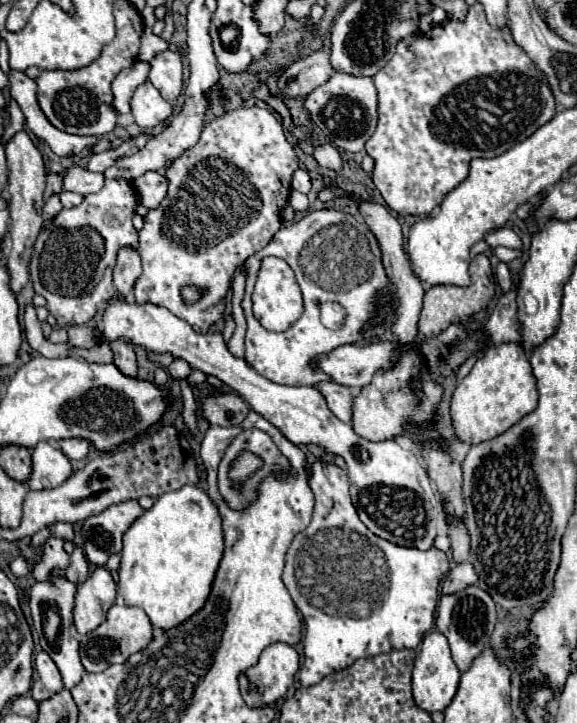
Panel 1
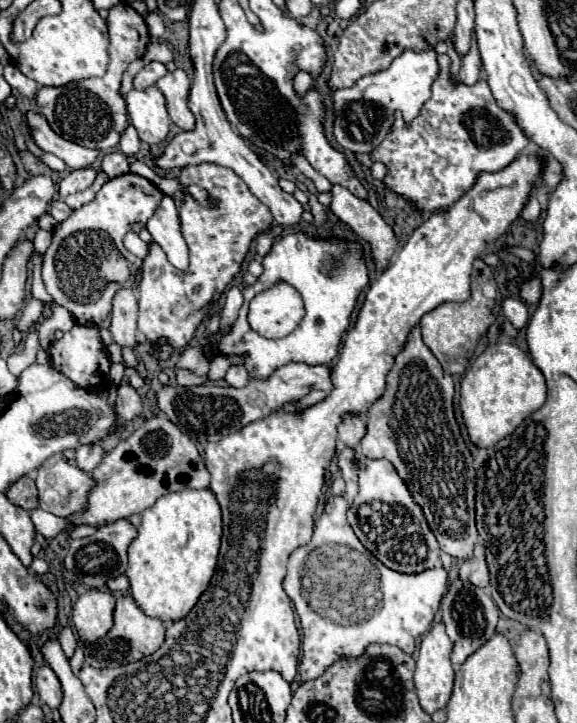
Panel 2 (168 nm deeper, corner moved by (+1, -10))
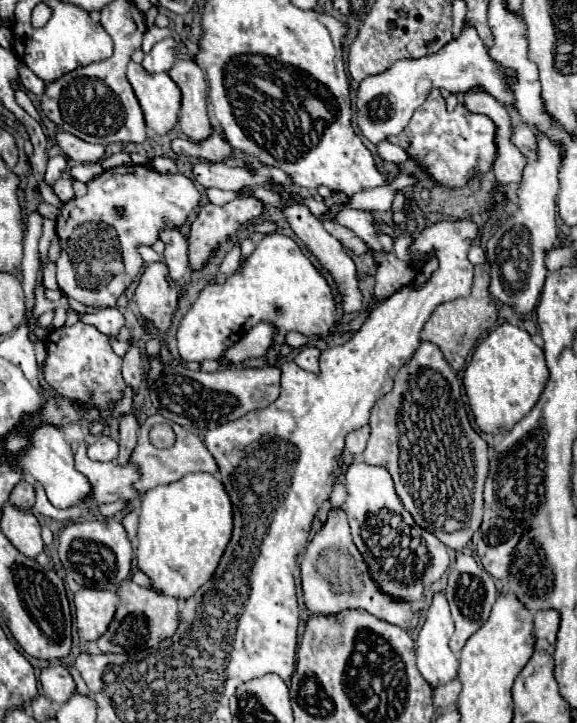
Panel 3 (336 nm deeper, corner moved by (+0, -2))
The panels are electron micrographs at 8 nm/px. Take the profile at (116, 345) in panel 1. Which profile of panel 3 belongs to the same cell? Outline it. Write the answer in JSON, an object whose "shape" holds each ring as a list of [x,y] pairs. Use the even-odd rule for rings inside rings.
{"shape":[[[127,413],[119,421],[119,465],[125,465],[135,443],[137,443],[139,423],[133,413]]]}

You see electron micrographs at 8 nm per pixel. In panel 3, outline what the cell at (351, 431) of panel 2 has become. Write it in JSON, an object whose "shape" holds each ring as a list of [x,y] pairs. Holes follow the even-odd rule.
{"shape":[[[369,425],[365,427],[359,427],[357,431],[351,431],[347,437],[345,437],[345,449],[353,455],[353,457],[359,457],[365,449],[365,443],[369,439]]]}

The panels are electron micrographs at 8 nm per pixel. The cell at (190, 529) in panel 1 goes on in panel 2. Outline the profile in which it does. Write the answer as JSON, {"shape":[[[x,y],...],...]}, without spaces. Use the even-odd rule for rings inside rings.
{"shape":[[[186,489],[162,495],[152,507],[142,511],[142,523],[138,527],[138,537],[128,549],[128,579],[132,585],[132,595],[146,615],[160,617],[164,621],[182,619],[194,605],[196,599],[208,587],[220,551],[222,537],[222,513],[220,505],[210,489]]]}

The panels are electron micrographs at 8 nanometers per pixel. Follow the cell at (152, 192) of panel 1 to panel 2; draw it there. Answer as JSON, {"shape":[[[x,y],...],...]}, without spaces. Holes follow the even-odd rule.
{"shape":[[[168,197],[162,199],[156,215],[148,221],[146,229],[150,231],[152,239],[162,247],[168,261],[178,271],[186,271],[188,269],[188,245],[182,237],[178,211],[176,211],[176,205],[172,199],[168,199]]]}

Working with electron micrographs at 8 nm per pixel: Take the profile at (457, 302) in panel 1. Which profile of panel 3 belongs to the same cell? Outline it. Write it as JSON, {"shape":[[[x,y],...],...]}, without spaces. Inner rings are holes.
{"shape":[[[489,263],[475,267],[475,283],[471,289],[471,295],[467,299],[453,299],[449,303],[443,303],[433,311],[429,317],[429,323],[421,329],[421,339],[433,341],[445,355],[447,363],[461,371],[465,367],[467,355],[477,345],[477,339],[481,337],[483,329],[491,329],[497,323],[497,301],[489,295]]]}

